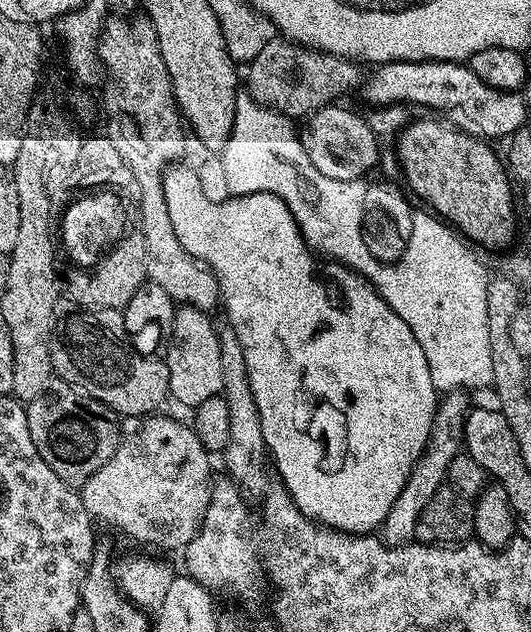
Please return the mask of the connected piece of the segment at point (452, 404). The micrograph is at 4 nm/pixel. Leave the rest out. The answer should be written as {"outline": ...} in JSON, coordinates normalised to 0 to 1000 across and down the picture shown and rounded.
{"outline":[[[847,619],[821,641],[802,718],[783,731],[770,759],[763,759],[763,772],[755,772],[755,785],[740,791],[740,804],[733,804],[733,816],[725,816],[721,824],[718,850],[731,864],[755,864],[782,851],[782,837],[793,809],[798,807],[800,797],[808,797],[808,791],[815,791],[815,778],[829,775],[840,764],[846,734],[857,726],[859,718],[866,717],[872,706],[876,657],[887,646],[881,630],[885,628],[874,619]]]}

